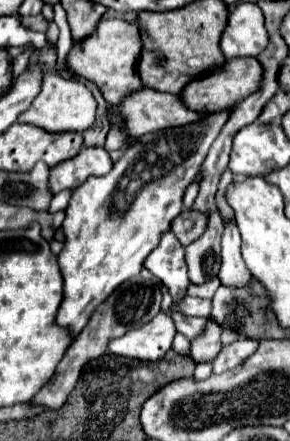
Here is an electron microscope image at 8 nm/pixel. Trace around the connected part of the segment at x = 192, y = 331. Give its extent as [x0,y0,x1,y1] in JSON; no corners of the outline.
[173,314,209,342]

